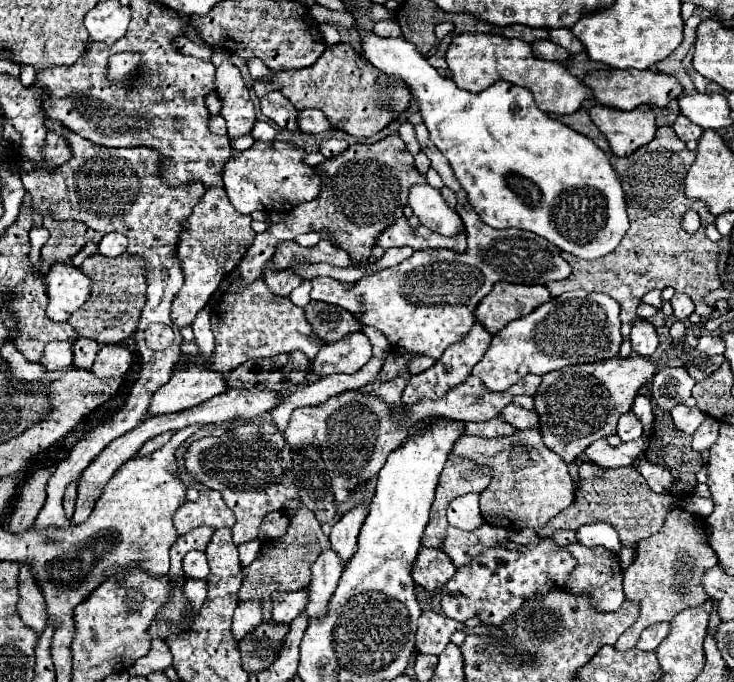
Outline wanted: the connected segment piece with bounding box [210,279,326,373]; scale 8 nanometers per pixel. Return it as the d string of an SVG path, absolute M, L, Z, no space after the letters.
M256 279L250 287L240 291L228 291L220 301L216 301L210 309L212 331L216 337L216 349L212 355L212 363L216 371L230 371L242 365L252 357L274 357L280 353L302 351L310 361L316 359L318 351L326 347L312 331L310 323L304 317L304 309L296 307L288 297L278 299L266 287L262 279Z

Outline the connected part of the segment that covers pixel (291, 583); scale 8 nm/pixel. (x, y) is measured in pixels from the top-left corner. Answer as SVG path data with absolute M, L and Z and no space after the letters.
M302 507L290 519L290 527L288 527L286 535L280 539L266 539L260 547L258 557L248 567L244 567L244 581L238 591L238 601L244 603L244 601L258 599L262 603L264 621L270 621L272 593L274 591L298 591L298 589L308 587L310 567L316 561L316 557L320 555L320 551L324 551L326 547L330 547L330 541L322 531L320 521L316 519L314 511L310 511L308 507Z

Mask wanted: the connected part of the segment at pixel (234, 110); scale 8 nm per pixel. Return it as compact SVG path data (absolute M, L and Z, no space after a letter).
M214 47L210 61L216 65L216 93L222 99L220 115L226 119L228 139L236 141L236 137L252 131L256 111L242 81L240 69L232 63L232 53L222 47Z

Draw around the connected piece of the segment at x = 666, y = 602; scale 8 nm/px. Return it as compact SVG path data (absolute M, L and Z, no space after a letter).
M672 509L662 529L636 545L636 559L624 571L624 597L640 607L640 615L634 625L620 635L614 647L620 651L632 649L646 627L670 621L678 611L706 603L708 595L702 589L700 577L714 565L718 565L718 557L708 543L704 519L684 509Z

